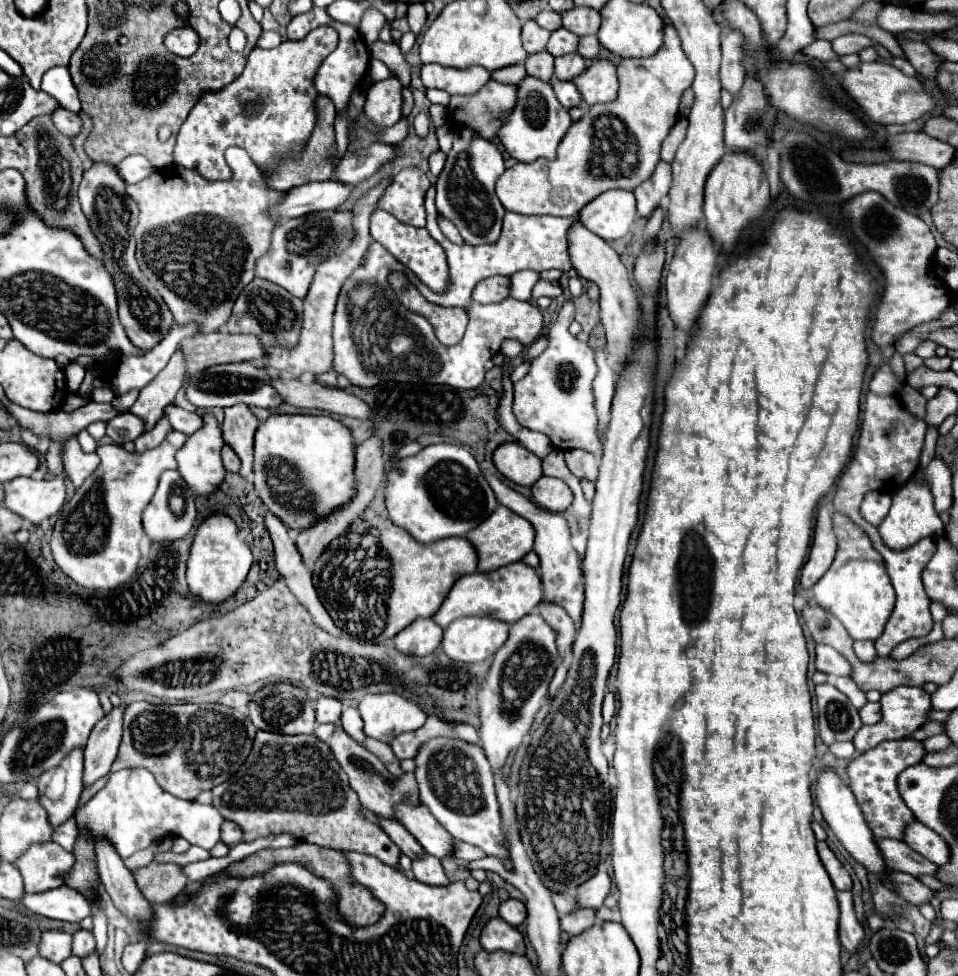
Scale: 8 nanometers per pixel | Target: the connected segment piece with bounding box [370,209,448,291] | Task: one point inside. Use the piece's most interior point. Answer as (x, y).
(418, 251)

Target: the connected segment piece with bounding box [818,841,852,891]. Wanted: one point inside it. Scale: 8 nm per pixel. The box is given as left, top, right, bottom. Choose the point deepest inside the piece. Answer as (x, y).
(840, 877)

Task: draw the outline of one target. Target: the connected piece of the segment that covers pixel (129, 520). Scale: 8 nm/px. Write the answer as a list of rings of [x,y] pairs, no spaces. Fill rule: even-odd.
[[[172,431],[160,447],[144,451],[144,453],[128,453],[126,449],[114,443],[98,445],[96,449],[100,457],[98,469],[82,483],[82,487],[76,489],[74,497],[68,503],[64,503],[54,523],[54,533],[50,539],[54,561],[70,579],[74,579],[78,585],[86,589],[106,589],[108,591],[108,589],[120,587],[136,573],[136,567],[140,561],[140,541],[144,537],[142,511],[146,509],[146,505],[150,503],[158,487],[160,475],[168,469],[176,469],[174,455],[184,445],[184,441],[186,441],[186,435]]]

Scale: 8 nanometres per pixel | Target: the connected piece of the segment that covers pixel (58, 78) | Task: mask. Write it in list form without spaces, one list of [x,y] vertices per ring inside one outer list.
[[[52,67],[50,71],[46,71],[42,77],[42,91],[58,99],[64,109],[80,113],[80,101],[76,95],[76,87],[70,79],[68,67]]]

